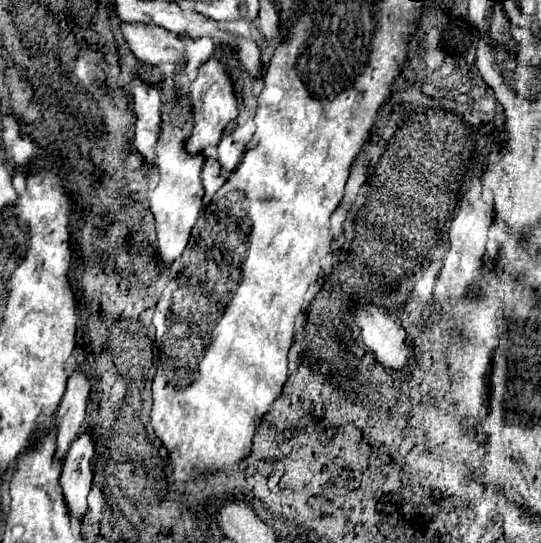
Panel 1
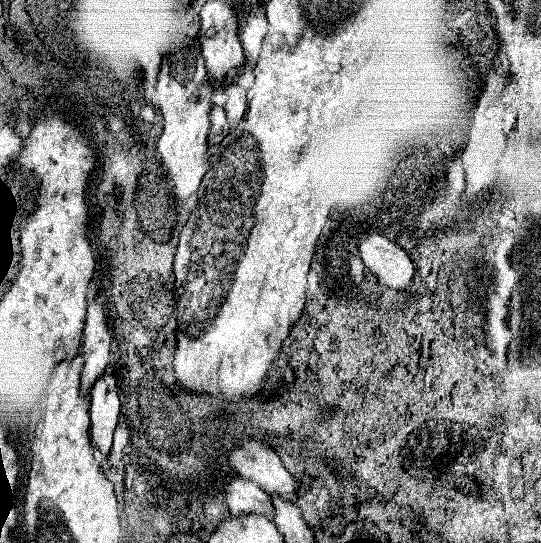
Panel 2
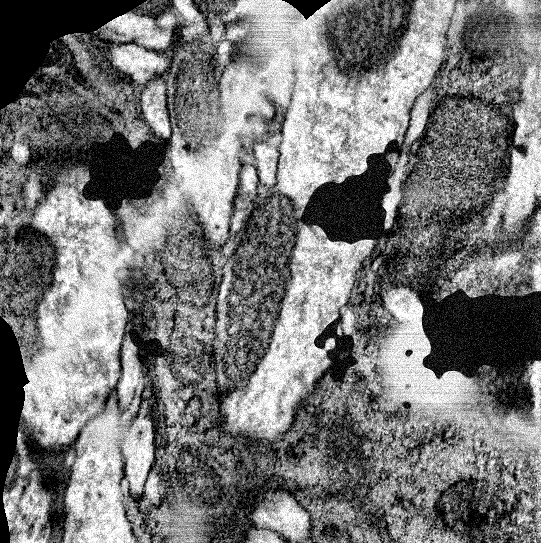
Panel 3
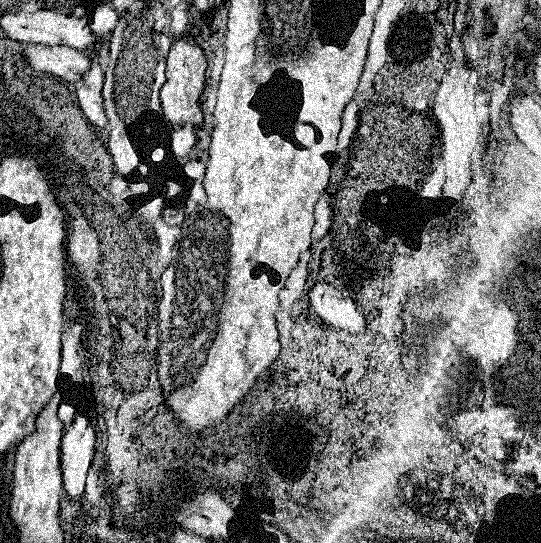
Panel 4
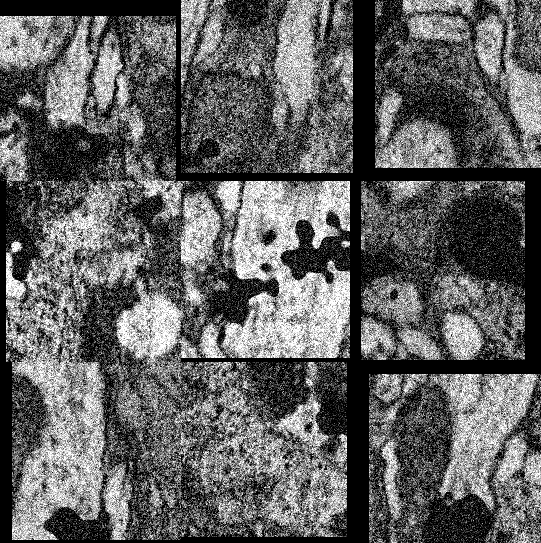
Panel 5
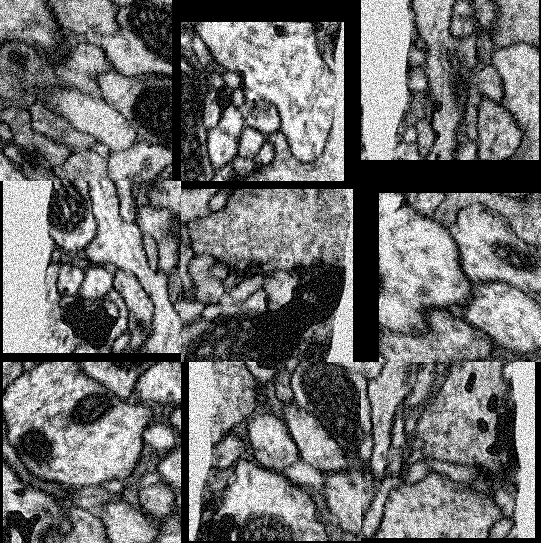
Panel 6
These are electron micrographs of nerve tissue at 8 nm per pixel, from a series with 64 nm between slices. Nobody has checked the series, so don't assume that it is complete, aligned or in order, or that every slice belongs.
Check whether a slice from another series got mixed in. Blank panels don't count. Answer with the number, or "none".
6

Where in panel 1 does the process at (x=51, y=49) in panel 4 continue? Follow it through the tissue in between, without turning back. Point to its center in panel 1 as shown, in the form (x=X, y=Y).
(x=155, y=45)

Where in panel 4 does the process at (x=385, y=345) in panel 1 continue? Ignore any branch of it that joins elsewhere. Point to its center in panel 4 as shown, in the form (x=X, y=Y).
(x=332, y=305)

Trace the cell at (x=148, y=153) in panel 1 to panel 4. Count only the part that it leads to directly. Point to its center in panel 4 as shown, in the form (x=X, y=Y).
(x=91, y=94)

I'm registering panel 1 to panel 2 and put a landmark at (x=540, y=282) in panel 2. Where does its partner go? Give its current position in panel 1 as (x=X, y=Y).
(x=525, y=349)

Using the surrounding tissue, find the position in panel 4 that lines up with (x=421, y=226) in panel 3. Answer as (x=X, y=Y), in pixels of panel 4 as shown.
(x=351, y=234)

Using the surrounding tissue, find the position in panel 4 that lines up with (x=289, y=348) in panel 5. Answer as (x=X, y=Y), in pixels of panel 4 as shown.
(x=274, y=192)

